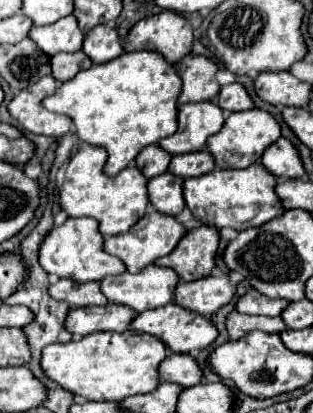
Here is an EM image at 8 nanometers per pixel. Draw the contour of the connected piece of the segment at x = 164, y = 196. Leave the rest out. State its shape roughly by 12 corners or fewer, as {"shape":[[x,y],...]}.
{"shape":[[167,172],[147,182],[151,206],[177,216],[183,178]]}

